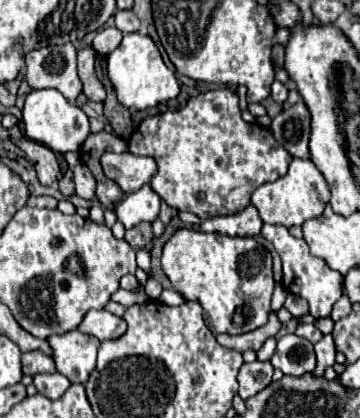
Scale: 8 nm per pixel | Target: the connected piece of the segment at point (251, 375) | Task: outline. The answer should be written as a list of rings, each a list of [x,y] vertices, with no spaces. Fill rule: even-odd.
[[[254,360],[250,364],[244,364],[240,368],[240,374],[238,374],[240,398],[248,400],[250,396],[258,394],[264,386],[268,386],[272,382],[273,371],[274,368],[269,361]]]

